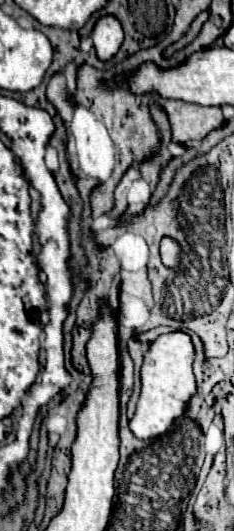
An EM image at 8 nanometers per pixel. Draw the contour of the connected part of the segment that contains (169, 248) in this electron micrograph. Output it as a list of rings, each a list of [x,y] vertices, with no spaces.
[[[164,237],[160,241],[160,255],[162,255],[162,263],[166,267],[176,267],[182,259],[182,247],[172,237]]]

